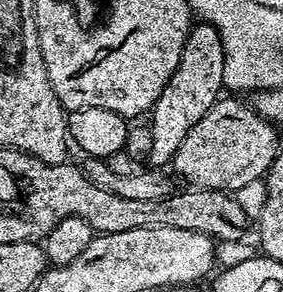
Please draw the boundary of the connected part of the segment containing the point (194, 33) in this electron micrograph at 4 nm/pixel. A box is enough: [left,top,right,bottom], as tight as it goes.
[147,22,225,166]

